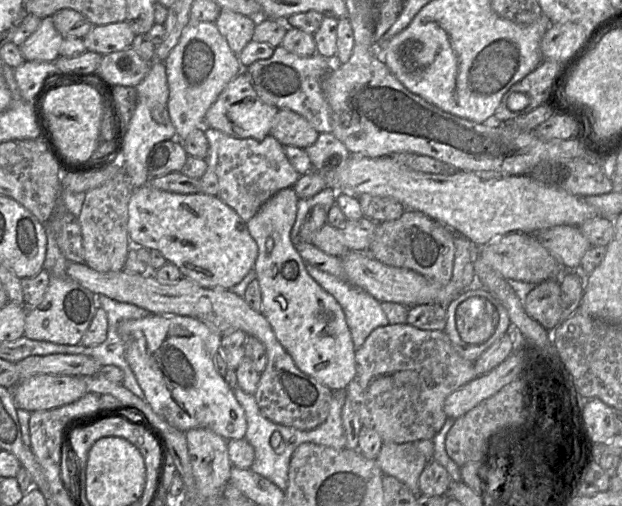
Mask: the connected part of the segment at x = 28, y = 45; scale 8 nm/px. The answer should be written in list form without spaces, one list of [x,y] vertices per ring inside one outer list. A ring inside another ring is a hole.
[[[51,16],[42,19],[38,29],[19,47],[25,61],[54,62],[60,56],[63,40]]]

